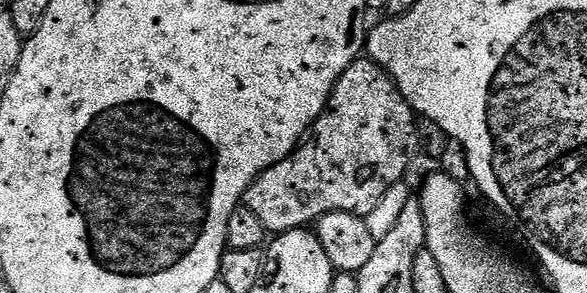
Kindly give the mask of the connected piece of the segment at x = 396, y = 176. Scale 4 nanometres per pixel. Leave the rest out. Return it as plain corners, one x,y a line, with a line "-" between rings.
368,56
352,62
329,95
325,110
313,121
307,137
297,149
291,151
279,164
267,168
247,188
243,205
255,212
263,228
270,235
286,234
292,230
312,227
327,212
351,212
367,215
391,184
406,177
413,153
418,153
417,124
419,118
401,95
389,73

